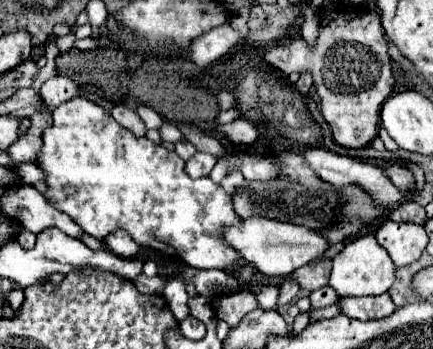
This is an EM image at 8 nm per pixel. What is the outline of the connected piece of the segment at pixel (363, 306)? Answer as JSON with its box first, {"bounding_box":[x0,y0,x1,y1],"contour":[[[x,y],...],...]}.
{"bounding_box":[339,293,397,321],"contour":[[[389,293],[361,297],[361,299],[339,299],[339,305],[341,305],[345,315],[361,319],[361,321],[383,319],[397,309],[393,299],[389,297]]]}

